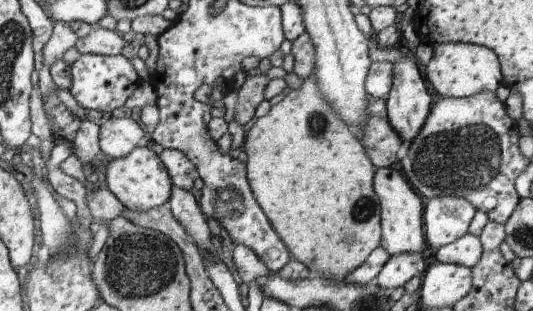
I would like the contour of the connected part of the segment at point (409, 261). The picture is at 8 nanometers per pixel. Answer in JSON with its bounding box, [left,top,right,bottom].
[374,252,428,290]

